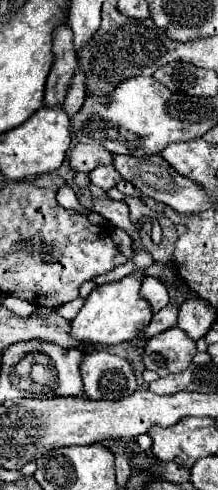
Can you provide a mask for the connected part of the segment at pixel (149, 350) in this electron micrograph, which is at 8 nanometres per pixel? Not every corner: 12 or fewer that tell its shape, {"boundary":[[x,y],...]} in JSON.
{"boundary":[[179,327],[147,339],[141,359],[163,377],[189,367],[195,341]]}

